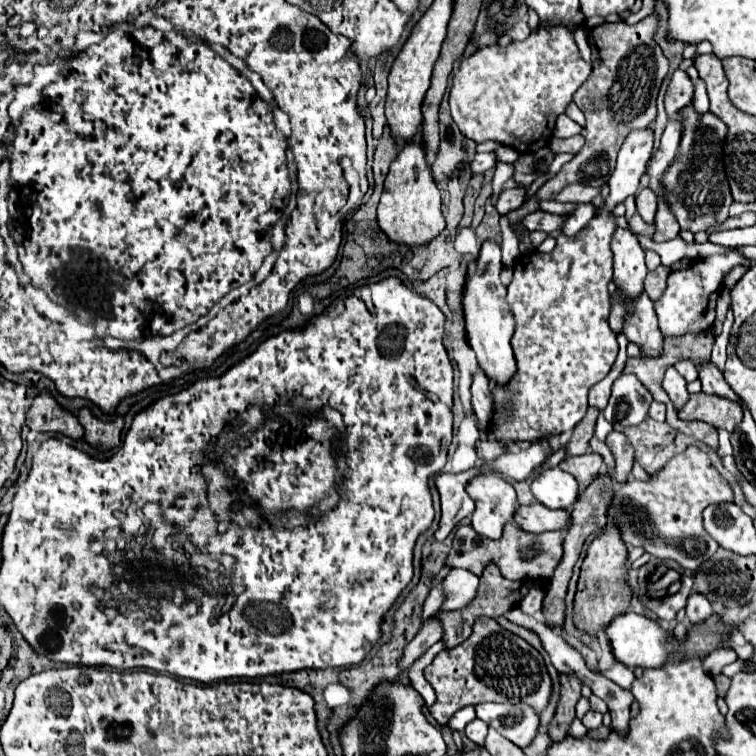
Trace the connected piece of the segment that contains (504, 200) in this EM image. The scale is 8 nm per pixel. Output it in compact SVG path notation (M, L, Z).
M516 186L512 190L504 190L496 202L498 214L508 214L512 210L518 210L524 204L524 198L526 198L526 190L520 186Z

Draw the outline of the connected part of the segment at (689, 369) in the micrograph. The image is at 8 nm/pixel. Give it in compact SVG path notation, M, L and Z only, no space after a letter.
M680 360L676 362L676 370L680 370L680 374L686 378L686 382L692 382L698 378L698 372L694 368L694 364L690 360Z

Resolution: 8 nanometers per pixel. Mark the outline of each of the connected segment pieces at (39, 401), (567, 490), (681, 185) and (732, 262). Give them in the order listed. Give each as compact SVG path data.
M42 392L34 398L28 414L26 424L34 432L50 432L50 434L64 434L72 440L84 438L84 428L80 426L78 418L58 406L58 402L50 396L50 392Z
M548 468L534 476L530 490L534 498L546 508L568 510L578 498L578 484L574 476L562 472L560 468Z
M694 106L680 112L684 116L684 134L678 148L674 164L662 176L664 198L670 204L680 228L690 232L706 232L710 226L720 224L728 218L728 208L732 204L728 180L724 176L722 164L722 144L726 138L726 126L714 114L698 116Z
M730 248L722 254L696 258L686 270L670 272L664 294L654 302L654 310L658 316L658 328L660 328L662 336L664 338L680 338L684 334L706 332L714 324L716 298L724 290L724 278L736 266L752 268L754 262L750 258L746 258L740 250Z

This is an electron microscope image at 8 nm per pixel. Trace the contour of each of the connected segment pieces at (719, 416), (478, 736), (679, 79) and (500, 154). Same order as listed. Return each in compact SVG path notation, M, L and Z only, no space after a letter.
M690 394L690 400L678 410L680 420L702 420L714 428L732 432L742 422L742 408L730 400L722 400L710 394Z
M472 720L466 728L464 728L464 734L478 746L484 744L484 738L486 738L486 732L488 732L488 724L482 722L482 720Z
M676 70L672 74L664 104L666 104L666 114L668 118L672 118L674 114L678 114L682 108L686 108L692 102L694 96L694 84L688 78L688 74L684 70Z
M498 146L498 148L494 150L494 154L496 154L498 162L506 162L506 164L512 164L512 162L520 156L514 148L508 148L508 146Z

